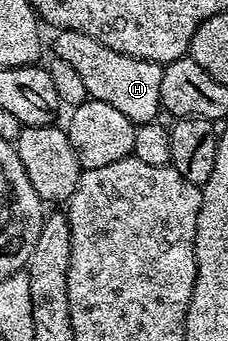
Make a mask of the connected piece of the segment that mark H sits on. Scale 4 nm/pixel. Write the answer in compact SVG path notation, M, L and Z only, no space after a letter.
M59 31L55 39L54 58L67 62L75 72L81 76L88 96L97 101L105 101L105 105L113 105L120 113L125 113L133 124L153 123L160 118L163 102L161 101L161 77L163 76L164 64L153 61L141 61L137 57L129 57L125 53L117 53L109 49L109 45L101 45L93 37L85 37L85 33L76 31Z

